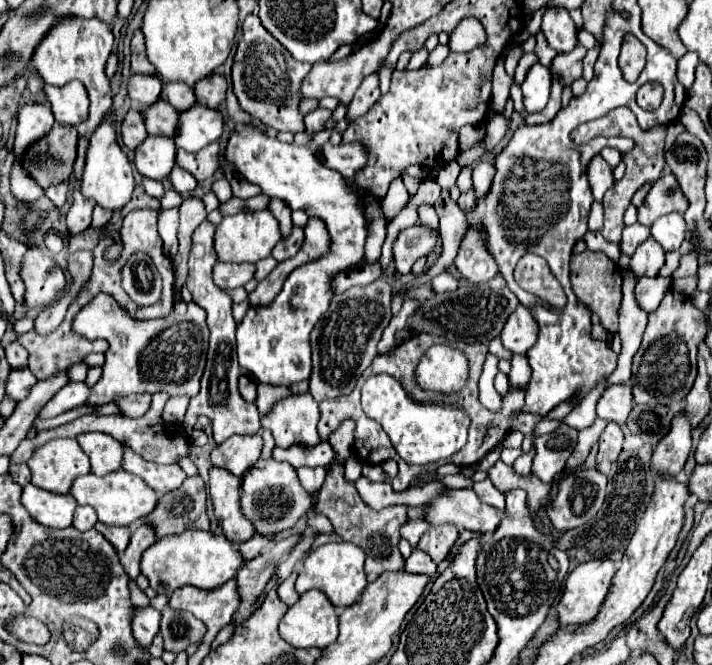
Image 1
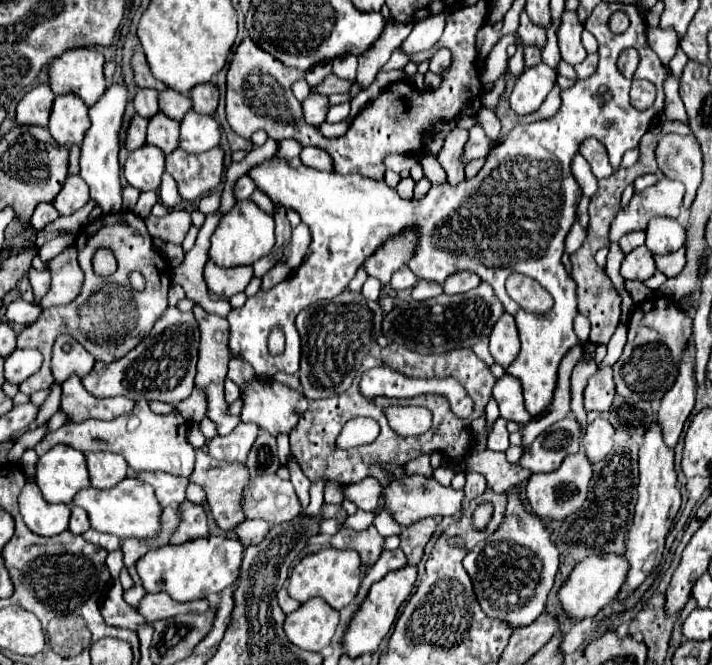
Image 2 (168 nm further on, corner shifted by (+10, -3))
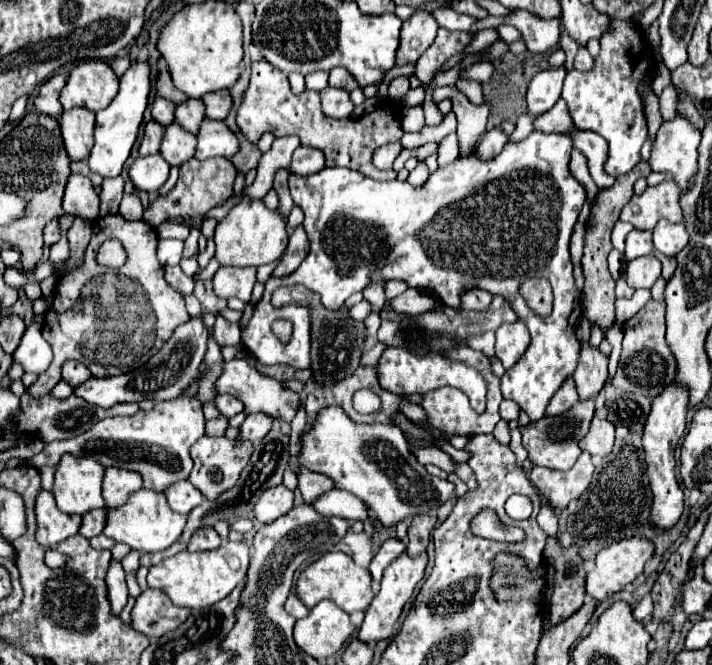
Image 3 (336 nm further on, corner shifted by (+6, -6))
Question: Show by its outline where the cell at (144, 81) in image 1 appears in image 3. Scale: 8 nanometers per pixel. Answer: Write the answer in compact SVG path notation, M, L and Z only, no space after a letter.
M156 96L154 104L152 104L152 118L156 122L160 122L162 126L168 126L170 122L174 122L174 108L176 108L174 102Z

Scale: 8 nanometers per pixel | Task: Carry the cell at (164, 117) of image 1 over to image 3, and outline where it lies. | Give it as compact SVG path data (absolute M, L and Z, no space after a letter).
M176 122L172 126L166 126L164 136L162 136L162 146L160 154L166 158L170 166L180 166L182 162L190 160L196 150L196 136L190 134L188 130L182 130Z

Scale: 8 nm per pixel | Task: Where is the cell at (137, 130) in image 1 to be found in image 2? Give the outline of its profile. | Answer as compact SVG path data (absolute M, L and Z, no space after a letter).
M134 115L132 123L128 127L128 135L126 135L126 149L128 151L136 151L138 147L146 145L146 127L148 127L148 119Z

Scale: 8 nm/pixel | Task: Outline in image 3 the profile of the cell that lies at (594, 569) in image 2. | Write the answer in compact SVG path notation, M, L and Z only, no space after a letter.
M628 538L628 540L620 540L620 542L614 542L614 544L602 548L596 554L594 570L590 570L586 576L586 594L590 598L602 602L610 594L620 592L624 586L632 584L638 574L642 574L644 564L652 558L652 552L654 552L654 546L642 538Z

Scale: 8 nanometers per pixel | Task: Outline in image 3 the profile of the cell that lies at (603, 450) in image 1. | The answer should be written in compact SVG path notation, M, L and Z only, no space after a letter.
M594 418L590 432L582 438L580 448L592 456L608 456L614 446L614 424L606 418Z

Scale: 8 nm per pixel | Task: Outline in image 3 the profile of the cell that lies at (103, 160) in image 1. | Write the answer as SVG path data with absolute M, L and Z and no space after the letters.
M148 62L132 64L124 76L120 78L120 90L116 98L108 104L108 108L96 112L96 130L94 130L94 148L88 156L88 168L102 178L116 178L122 172L126 158L136 142L138 128L142 124L142 116L148 104L150 94L150 66Z

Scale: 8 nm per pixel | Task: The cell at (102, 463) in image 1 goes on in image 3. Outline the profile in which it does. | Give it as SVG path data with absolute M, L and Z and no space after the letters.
M106 468L104 484L102 484L102 496L108 508L118 508L128 500L128 494L142 488L140 474L134 474L132 470L118 470L118 468Z

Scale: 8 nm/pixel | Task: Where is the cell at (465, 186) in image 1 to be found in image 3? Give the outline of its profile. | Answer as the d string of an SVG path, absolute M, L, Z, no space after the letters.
M522 114L520 118L518 118L518 122L516 122L516 128L514 128L514 132L508 136L510 138L510 142L518 142L518 140L524 140L530 132L532 132L532 116L528 116L528 114Z

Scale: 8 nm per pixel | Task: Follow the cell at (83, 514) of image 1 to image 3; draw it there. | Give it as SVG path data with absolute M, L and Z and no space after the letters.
M98 508L98 510L90 510L86 514L82 514L82 526L80 526L80 534L86 538L98 536L102 534L106 524L106 510Z

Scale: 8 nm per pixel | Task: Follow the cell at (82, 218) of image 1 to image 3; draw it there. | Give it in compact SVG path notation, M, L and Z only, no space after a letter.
M72 174L66 184L66 194L62 208L66 214L80 216L80 218L98 218L98 194L94 192L92 182L86 176Z

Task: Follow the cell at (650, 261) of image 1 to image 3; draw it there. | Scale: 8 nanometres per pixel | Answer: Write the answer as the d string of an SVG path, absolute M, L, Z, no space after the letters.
M654 254L634 258L626 264L626 280L632 288L652 288L652 284L660 278L660 260Z

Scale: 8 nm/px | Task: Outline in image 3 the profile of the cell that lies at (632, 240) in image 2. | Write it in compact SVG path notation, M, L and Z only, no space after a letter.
M632 230L626 238L626 260L634 260L638 256L646 256L654 250L652 246L652 232L640 232L640 230Z

